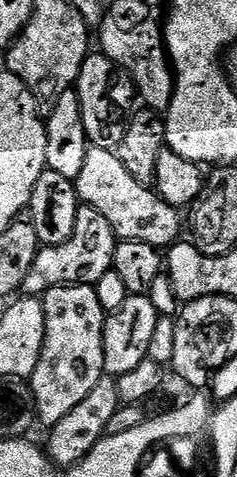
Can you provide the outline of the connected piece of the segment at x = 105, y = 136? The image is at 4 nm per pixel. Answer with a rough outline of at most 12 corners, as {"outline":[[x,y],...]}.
{"outline":[[107,56],[76,91],[96,148],[117,149],[136,111],[134,79]]}

